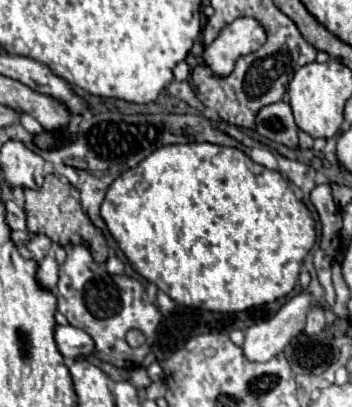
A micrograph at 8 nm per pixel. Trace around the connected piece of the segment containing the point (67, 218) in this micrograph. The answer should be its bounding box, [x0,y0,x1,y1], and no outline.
[25,175,107,265]

